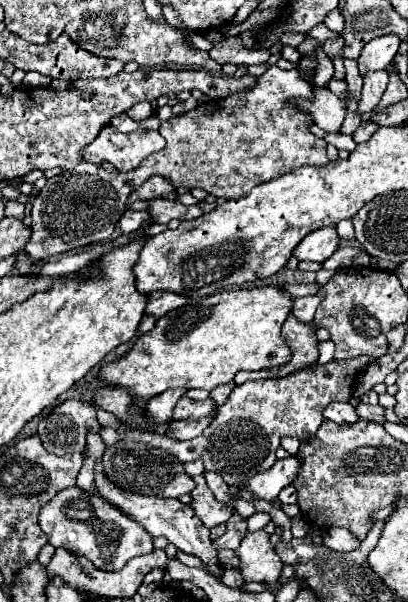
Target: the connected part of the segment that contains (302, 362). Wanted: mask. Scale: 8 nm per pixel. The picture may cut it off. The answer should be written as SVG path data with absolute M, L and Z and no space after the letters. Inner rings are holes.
M294 315L288 317L286 325L282 327L282 335L284 341L290 345L292 349L292 361L282 365L282 367L274 367L274 369L264 369L264 371L240 371L234 377L236 385L242 385L244 381L258 379L274 379L274 377L286 377L290 373L296 373L300 369L308 369L318 365L318 339L316 339L316 331L310 325L302 325L294 319Z

